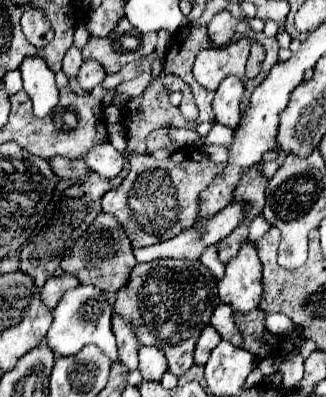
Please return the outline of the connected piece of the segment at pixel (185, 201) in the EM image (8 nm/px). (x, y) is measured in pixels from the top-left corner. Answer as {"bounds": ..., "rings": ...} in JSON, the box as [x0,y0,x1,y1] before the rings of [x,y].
{"bounds":[102,146,226,248],"rings":[[[184,146],[184,148],[180,148],[180,152],[174,152],[166,160],[156,160],[154,156],[132,154],[128,176],[124,178],[124,182],[116,190],[110,190],[102,198],[102,212],[112,214],[122,224],[128,240],[132,242],[132,248],[152,246],[156,242],[170,240],[176,234],[180,234],[182,230],[188,230],[196,224],[196,220],[198,220],[198,196],[200,196],[202,188],[208,188],[222,174],[224,166],[226,164],[212,162],[198,146]]]}

